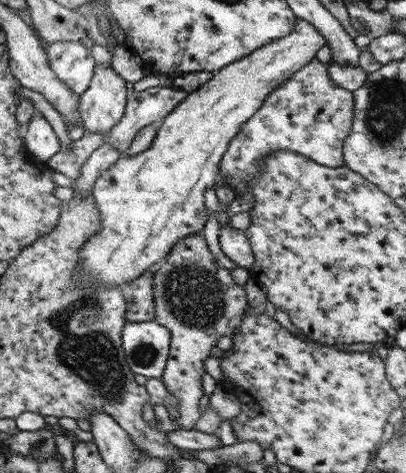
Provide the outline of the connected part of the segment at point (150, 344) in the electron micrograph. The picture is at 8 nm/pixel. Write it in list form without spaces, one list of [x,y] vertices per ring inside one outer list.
[[[155,319],[144,322],[128,321],[123,330],[123,349],[127,351],[127,361],[132,370],[147,378],[162,378],[171,354],[171,338],[171,331]]]

